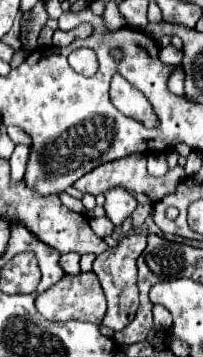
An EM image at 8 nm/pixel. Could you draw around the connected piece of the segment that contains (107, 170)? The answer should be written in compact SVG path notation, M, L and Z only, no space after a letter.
M132 153L128 157L122 157L118 161L110 161L110 163L104 163L104 165L98 165L96 169L92 169L90 173L86 173L84 177L80 177L74 187L82 193L90 193L90 195L100 195L116 185L128 189L136 199L138 203L150 203L154 205L156 201L160 201L162 197L170 195L176 187L178 187L179 181L182 181L187 177L185 172L168 172L163 177L152 177L148 175L146 171L146 155L144 153Z

